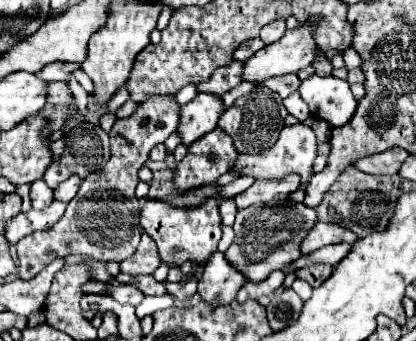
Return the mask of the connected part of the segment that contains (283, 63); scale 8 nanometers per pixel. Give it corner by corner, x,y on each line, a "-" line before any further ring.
304,23
302,29
286,31
286,35
256,51
242,71
242,79
250,83
262,83
270,77
298,73
316,59
318,47
312,37
312,23

